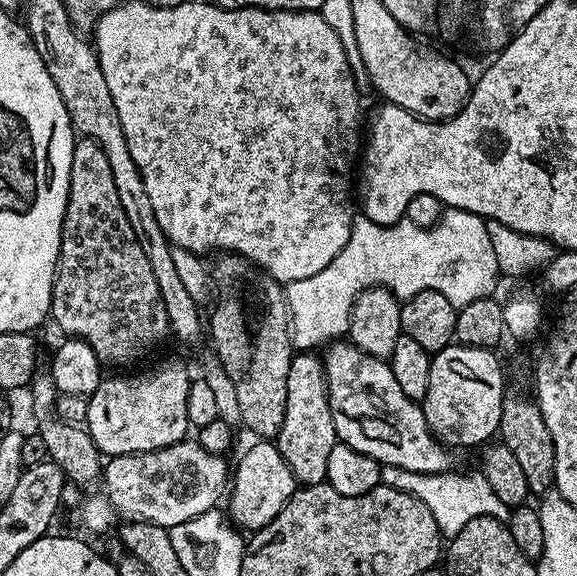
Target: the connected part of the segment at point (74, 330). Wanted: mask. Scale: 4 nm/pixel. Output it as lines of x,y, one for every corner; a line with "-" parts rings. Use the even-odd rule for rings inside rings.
79,137
74,143
69,198
61,228
61,246
57,272
54,275
50,316
64,332
63,335
88,342
98,360
106,366
132,364
146,357
171,335
168,312
164,307
160,288
153,276
152,266
125,217
124,206
121,205
113,184
108,158
98,143
86,137

